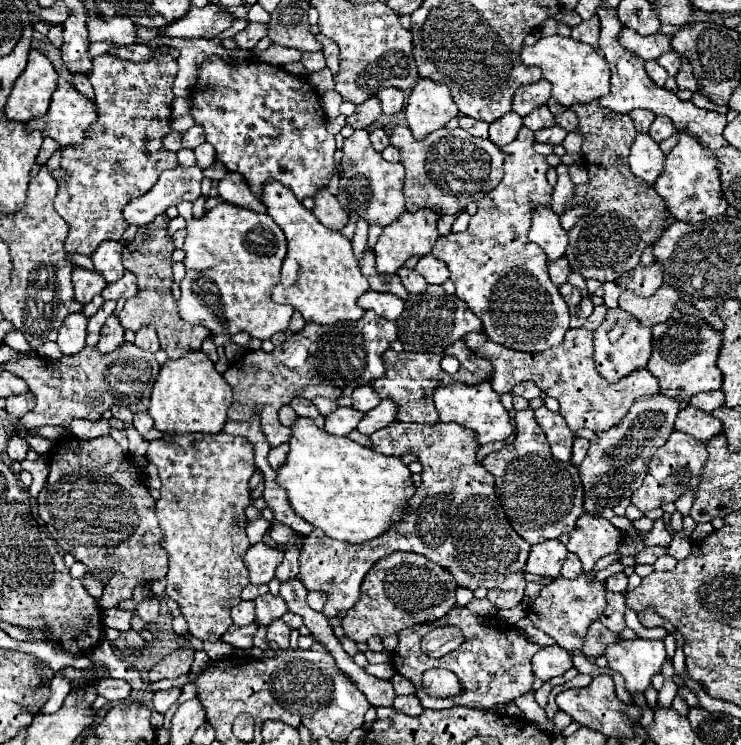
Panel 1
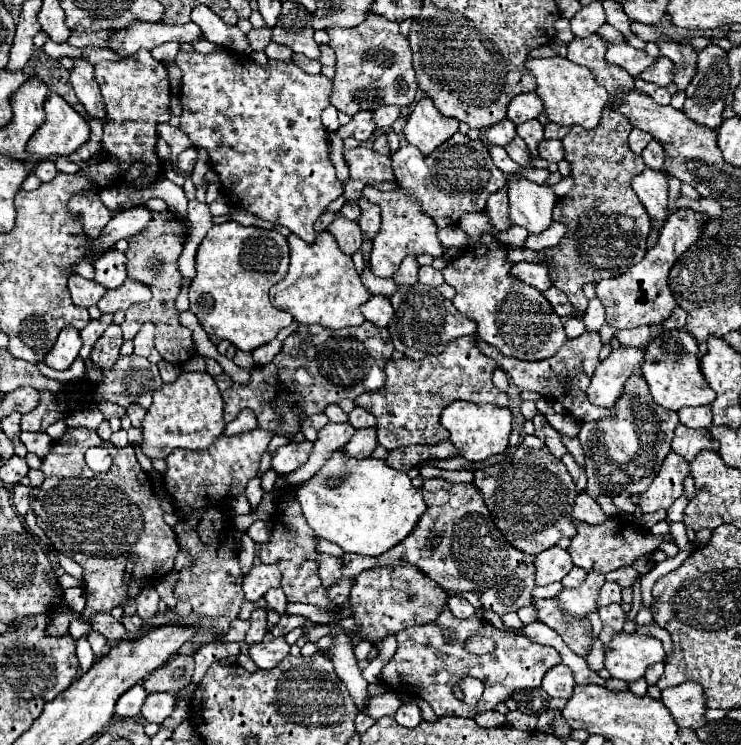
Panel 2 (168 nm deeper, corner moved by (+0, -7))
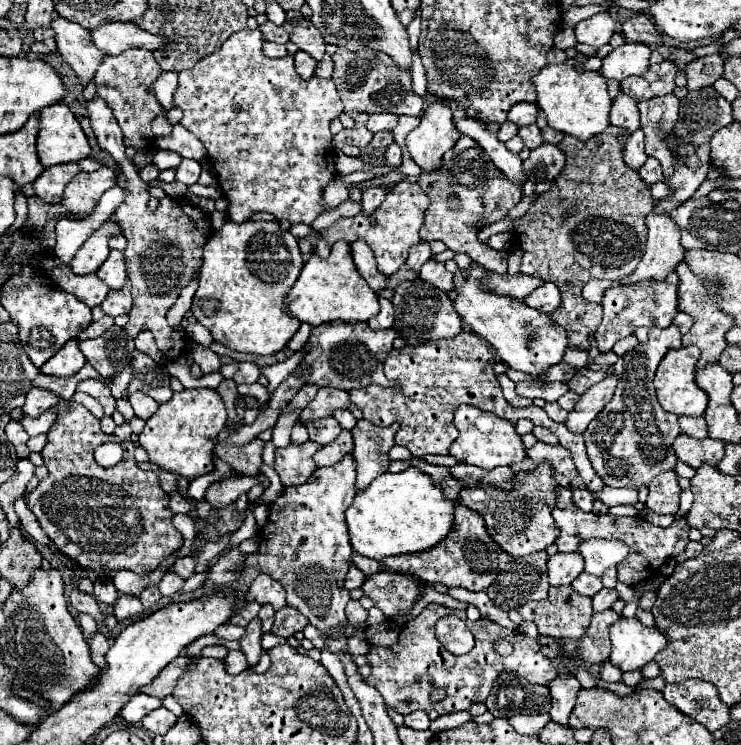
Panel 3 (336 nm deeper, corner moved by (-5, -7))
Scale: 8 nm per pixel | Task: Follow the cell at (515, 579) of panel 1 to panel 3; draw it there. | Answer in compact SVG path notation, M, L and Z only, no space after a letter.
M545 551L525 557L513 557L503 571L495 577L495 583L487 589L489 599L503 611L519 609L527 601L539 601L549 593Z

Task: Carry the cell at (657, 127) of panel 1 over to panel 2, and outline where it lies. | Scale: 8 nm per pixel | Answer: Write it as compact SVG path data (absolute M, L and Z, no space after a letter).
M652 139L650 145L646 145L646 149L642 151L642 159L648 167L652 169L662 169L662 163L664 163L664 151L662 151L662 145Z

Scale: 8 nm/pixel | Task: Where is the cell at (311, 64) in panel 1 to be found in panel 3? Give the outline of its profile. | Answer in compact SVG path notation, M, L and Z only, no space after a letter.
M305 51L295 53L295 69L297 69L301 79L311 79L313 71L315 71L315 65L317 65L317 61L311 55L307 55Z

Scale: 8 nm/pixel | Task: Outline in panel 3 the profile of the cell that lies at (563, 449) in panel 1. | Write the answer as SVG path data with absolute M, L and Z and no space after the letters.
M533 427L533 431L531 431L535 437L537 437L537 441L541 441L541 443L547 443L547 445L557 445L559 441L555 439L555 433L551 433L551 431L547 431L545 427Z

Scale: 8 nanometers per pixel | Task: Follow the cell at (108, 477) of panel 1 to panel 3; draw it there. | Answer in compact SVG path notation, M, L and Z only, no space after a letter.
M71 403L69 409L57 417L47 433L47 445L41 455L49 475L41 479L35 491L25 495L27 507L37 517L41 529L59 547L63 555L79 563L81 567L93 569L101 579L113 577L119 569L129 569L133 573L155 571L165 557L175 553L183 545L181 533L173 527L173 511L169 509L169 495L159 485L159 475L155 471L139 469L133 451L133 441L119 443L123 447L123 459L115 467L101 467L95 463L93 453L99 445L115 441L115 435L105 435L99 427L99 419L93 417L83 405Z

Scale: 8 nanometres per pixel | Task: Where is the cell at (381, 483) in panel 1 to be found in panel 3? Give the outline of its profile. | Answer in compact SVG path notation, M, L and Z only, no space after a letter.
M409 467L407 471L401 473L383 473L379 475L367 491L361 491L355 495L353 505L347 509L347 527L351 535L351 545L353 549L369 559L385 559L393 555L405 555L405 553L419 553L435 547L441 543L449 531L453 529L453 513L455 513L455 501L447 499L443 489L429 479L421 469Z

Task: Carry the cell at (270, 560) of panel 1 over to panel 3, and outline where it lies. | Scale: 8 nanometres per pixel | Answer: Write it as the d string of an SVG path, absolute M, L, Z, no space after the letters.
M259 575L253 585L249 587L249 591L245 593L247 601L255 601L259 605L271 605L275 611L283 609L285 603L285 589L281 587L279 581L271 579L269 575Z

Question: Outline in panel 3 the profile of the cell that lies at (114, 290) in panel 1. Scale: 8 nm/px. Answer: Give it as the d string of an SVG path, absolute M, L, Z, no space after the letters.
M125 281L123 289L119 291L109 291L105 301L101 303L101 309L105 315L117 317L117 315L127 315L131 311L131 283Z

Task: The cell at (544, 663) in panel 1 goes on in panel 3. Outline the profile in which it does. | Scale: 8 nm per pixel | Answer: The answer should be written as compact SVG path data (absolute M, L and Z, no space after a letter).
M557 677L551 681L549 689L551 689L551 711L549 711L551 719L563 727L569 727L567 719L569 713L573 711L577 691L581 689L579 681L575 677Z

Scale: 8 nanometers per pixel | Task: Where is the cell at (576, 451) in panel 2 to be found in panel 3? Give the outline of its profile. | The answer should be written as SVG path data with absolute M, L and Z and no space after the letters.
M463 329L457 337L451 339L435 339L431 343L405 345L403 349L393 349L387 355L385 371L389 379L399 381L403 387L391 389L381 385L367 385L355 391L349 391L349 399L363 411L363 417L379 427L399 425L395 433L395 443L407 447L415 457L425 457L429 453L449 455L449 447L457 437L457 427L453 425L453 413L459 405L467 403L481 411L489 411L501 419L517 423L519 419L529 419L533 425L543 425L559 437L559 445L571 451L575 467L583 477L585 485L591 491L599 491L603 487L601 477L593 471L589 457L585 453L583 435L571 433L563 423L555 423L547 417L541 407L529 405L523 409L515 409L503 397L499 381L493 373L495 357L487 347L487 341L475 335L471 329Z

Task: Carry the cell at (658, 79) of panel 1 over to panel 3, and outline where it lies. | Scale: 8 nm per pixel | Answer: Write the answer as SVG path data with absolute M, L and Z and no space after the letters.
M673 93L639 103L641 129L645 133L645 153L661 163L665 177L671 177L675 165L675 159L667 145L667 135L673 131L677 111L679 99Z

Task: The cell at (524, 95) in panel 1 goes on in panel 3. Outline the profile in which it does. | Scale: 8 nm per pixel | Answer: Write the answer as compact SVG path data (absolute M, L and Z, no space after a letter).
M519 103L515 107L511 107L509 111L509 121L513 121L515 125L531 125L537 119L537 105L535 103Z

